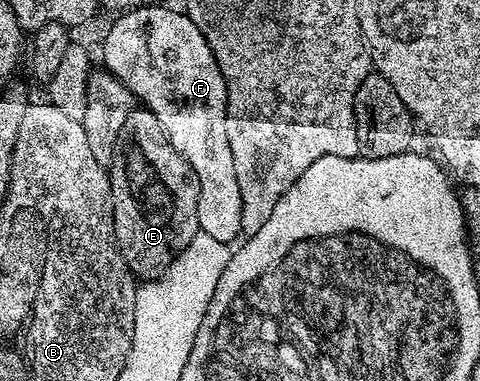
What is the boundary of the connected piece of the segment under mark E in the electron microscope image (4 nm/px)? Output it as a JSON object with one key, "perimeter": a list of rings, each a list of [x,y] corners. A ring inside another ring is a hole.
{"perimeter":[[[134,109],[127,121],[123,121],[123,133],[119,135],[113,166],[108,168],[108,172],[113,194],[113,224],[117,248],[123,253],[125,264],[134,276],[152,276],[168,267],[199,233],[199,181],[191,165],[169,140],[169,134],[159,123],[159,117],[155,117],[155,113],[147,109]]]}

